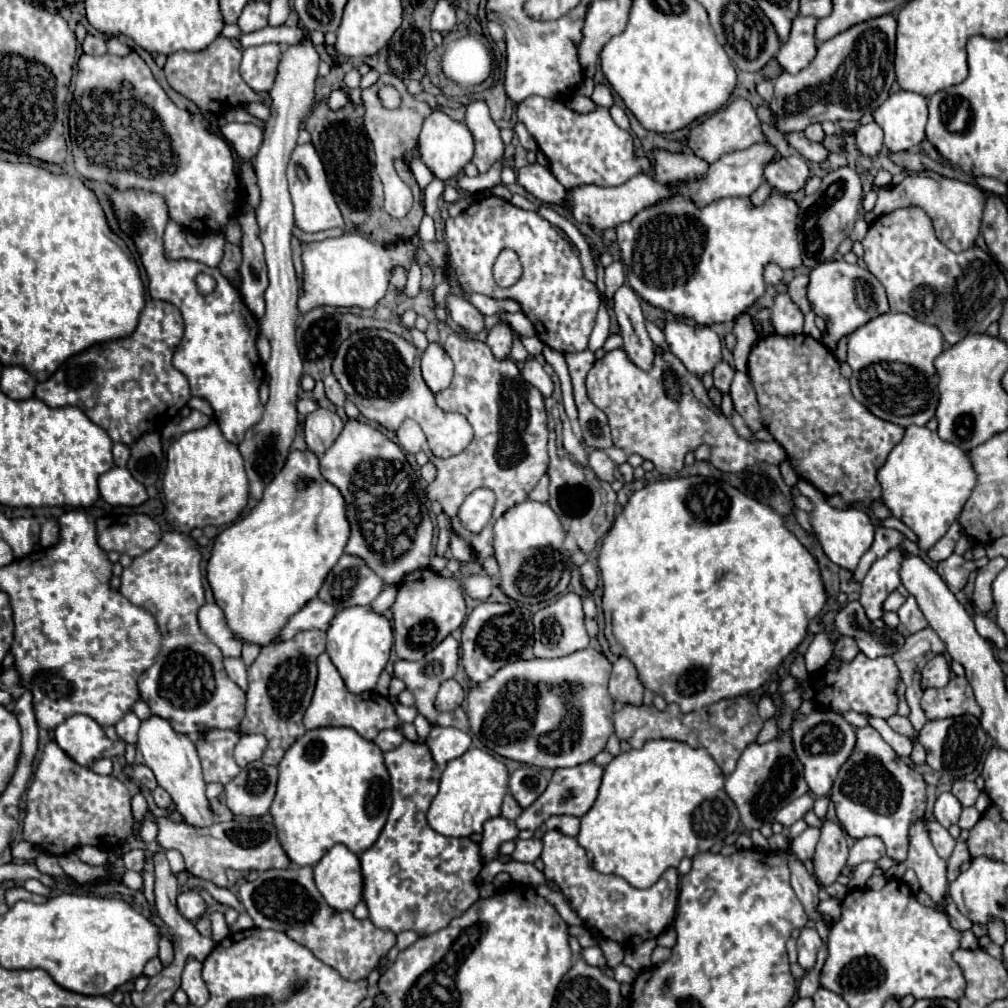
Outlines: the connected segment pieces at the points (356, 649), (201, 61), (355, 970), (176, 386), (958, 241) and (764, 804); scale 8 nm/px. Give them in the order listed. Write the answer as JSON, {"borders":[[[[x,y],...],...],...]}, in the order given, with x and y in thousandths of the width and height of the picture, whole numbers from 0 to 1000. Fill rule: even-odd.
{"borders":[[[[349,601],[337,605],[329,615],[325,623],[323,647],[329,659],[335,663],[345,687],[361,688],[373,683],[375,671],[387,653],[389,637],[389,621],[381,611],[369,607],[365,601]]],[[[214,38],[200,52],[175,52],[169,54],[163,65],[163,73],[167,83],[187,99],[190,99],[198,109],[206,109],[210,113],[222,113],[228,107],[240,105],[244,101],[258,101],[256,93],[240,79],[236,73],[240,50],[236,50],[230,40]]],[[[288,859],[282,863],[264,863],[252,875],[238,879],[238,895],[256,921],[278,923],[292,935],[304,938],[315,952],[329,958],[341,972],[361,972],[393,937],[389,925],[381,925],[369,915],[353,913],[349,905],[331,905],[321,899],[317,885],[310,875],[308,859]]],[[[147,298],[129,333],[93,341],[67,355],[46,379],[36,383],[34,393],[50,405],[81,405],[93,421],[107,429],[111,438],[129,442],[145,429],[159,429],[188,397],[187,377],[171,361],[181,331],[179,308],[167,300]]],[[[903,173],[891,185],[871,188],[871,198],[869,198],[869,204],[867,204],[867,212],[877,214],[877,212],[883,212],[891,206],[911,204],[923,214],[923,218],[927,222],[927,228],[929,228],[929,234],[933,234],[937,226],[942,226],[944,236],[938,238],[938,244],[944,246],[946,250],[954,250],[954,248],[960,248],[962,244],[966,244],[966,238],[972,232],[972,218],[974,218],[976,202],[978,202],[976,190],[966,183],[952,181],[952,179],[942,179],[942,177],[925,179],[921,175]]],[[[784,726],[778,728],[778,732],[768,732],[760,738],[744,738],[736,746],[730,764],[720,772],[720,788],[728,794],[740,825],[754,823],[758,817],[768,815],[774,800],[798,790],[800,786],[802,778],[798,776],[796,760],[790,756],[790,748],[786,748]]]]}

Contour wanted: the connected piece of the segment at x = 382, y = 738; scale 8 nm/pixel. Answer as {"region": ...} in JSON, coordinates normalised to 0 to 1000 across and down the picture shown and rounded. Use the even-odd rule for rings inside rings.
{"region":[[[393,722],[393,724],[379,724],[379,726],[373,730],[371,736],[375,738],[375,742],[377,742],[379,746],[385,746],[385,744],[395,742],[395,740],[399,738],[399,734],[401,734],[401,730],[399,730],[397,722]]]}

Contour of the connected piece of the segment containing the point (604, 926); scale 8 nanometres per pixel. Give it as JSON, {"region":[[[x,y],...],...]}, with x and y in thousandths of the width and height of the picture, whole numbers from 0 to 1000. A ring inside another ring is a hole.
{"region":[[[544,823],[538,831],[540,843],[540,869],[548,879],[552,879],[560,891],[563,891],[567,903],[573,907],[573,911],[589,925],[593,925],[599,931],[605,931],[613,937],[619,937],[623,940],[629,940],[633,937],[651,931],[655,925],[659,925],[671,905],[671,891],[673,891],[673,863],[663,861],[655,873],[639,883],[633,883],[625,879],[621,873],[609,867],[595,867],[589,861],[585,861],[585,853],[579,845],[579,841],[573,839],[571,831],[560,829],[552,823]],[[605,885],[615,885],[619,891],[605,893]]]}

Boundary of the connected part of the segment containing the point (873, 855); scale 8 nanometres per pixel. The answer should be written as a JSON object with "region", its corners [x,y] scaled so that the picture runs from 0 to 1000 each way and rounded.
{"region":[[[863,829],[863,831],[853,831],[849,833],[849,837],[843,841],[843,849],[841,849],[841,859],[849,859],[853,855],[869,855],[871,851],[877,849],[877,835],[873,835],[873,831]]]}

